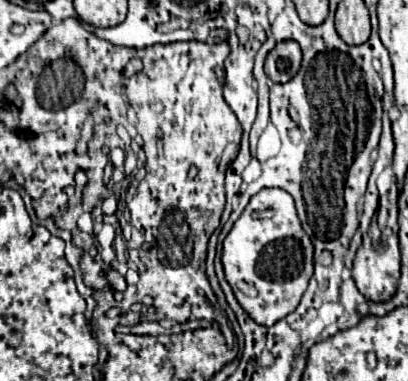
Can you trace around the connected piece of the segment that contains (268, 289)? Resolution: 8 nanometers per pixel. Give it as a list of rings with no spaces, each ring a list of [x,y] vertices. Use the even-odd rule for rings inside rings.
[[[263,188],[259,194],[255,194],[227,234],[223,242],[221,262],[225,268],[225,278],[237,302],[257,324],[273,326],[275,322],[291,314],[297,308],[303,292],[307,290],[309,278],[313,276],[313,244],[301,228],[293,198],[281,188]]]

